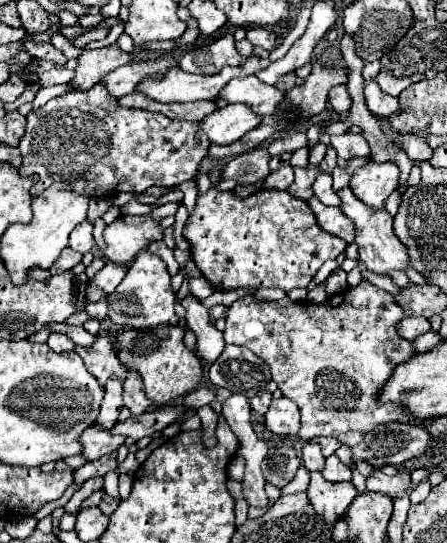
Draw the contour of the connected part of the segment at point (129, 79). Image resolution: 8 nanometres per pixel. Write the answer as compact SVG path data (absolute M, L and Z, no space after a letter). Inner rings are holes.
M161 56L161 58L149 60L149 62L125 64L125 66L119 66L117 70L105 74L101 78L101 84L107 86L107 92L113 98L121 98L125 94L131 94L135 90L135 84L139 84L139 80L143 80L143 76L165 72L167 66L171 66L171 64L177 64L171 56Z

